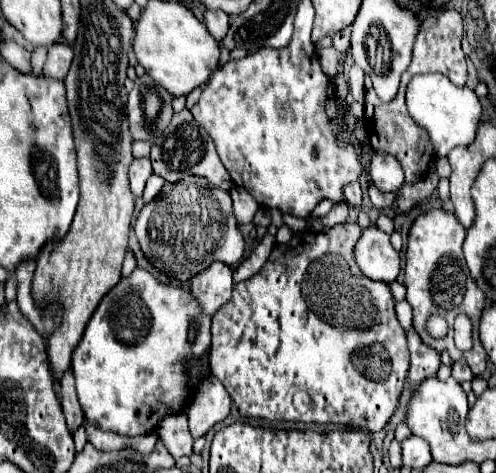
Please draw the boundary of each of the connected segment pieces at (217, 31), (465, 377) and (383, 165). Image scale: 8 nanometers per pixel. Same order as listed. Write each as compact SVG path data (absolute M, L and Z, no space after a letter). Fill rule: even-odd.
M207 10L205 12L205 26L215 40L221 40L229 28L229 16L219 10Z
M457 360L457 362L453 364L453 378L455 378L457 382L471 382L475 376L473 376L471 368L467 368L467 362L465 362L465 360Z
M365 144L365 146L369 152L371 182L383 192L399 190L399 186L403 184L403 170L401 170L401 164L395 160L395 156L385 154L385 152L377 152L369 144Z

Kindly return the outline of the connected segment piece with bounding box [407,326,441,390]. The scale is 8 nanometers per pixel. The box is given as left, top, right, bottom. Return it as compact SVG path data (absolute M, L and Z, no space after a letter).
M413 326L407 330L407 342L409 342L409 352L411 352L409 382L411 382L411 390L415 390L423 378L437 374L441 356L439 352L435 352L435 348L423 344L421 336L415 332Z

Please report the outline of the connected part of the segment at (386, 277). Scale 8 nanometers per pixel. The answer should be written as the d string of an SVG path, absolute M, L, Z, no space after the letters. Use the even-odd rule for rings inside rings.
M375 226L363 230L355 244L355 262L359 270L375 282L391 284L399 274L399 254L391 246L389 236Z

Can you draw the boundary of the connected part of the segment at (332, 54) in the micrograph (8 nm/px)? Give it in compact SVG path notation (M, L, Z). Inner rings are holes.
M327 49L321 53L320 62L324 73L331 79L334 79L338 73L339 63L344 64L346 56L339 54L336 49Z

